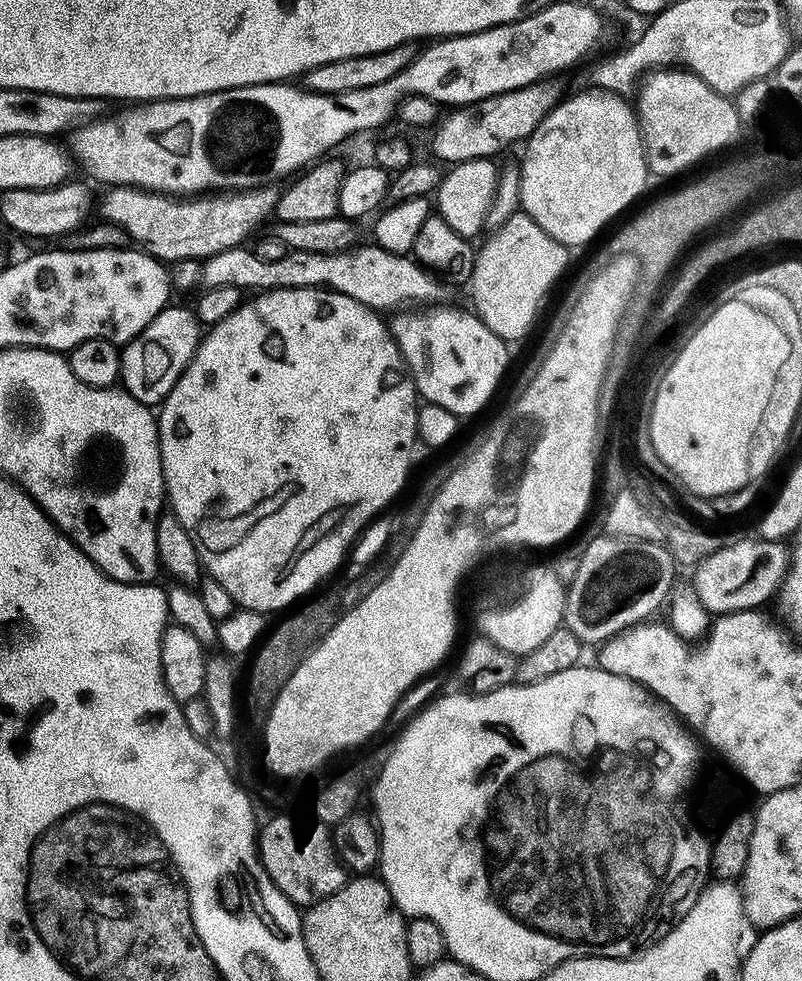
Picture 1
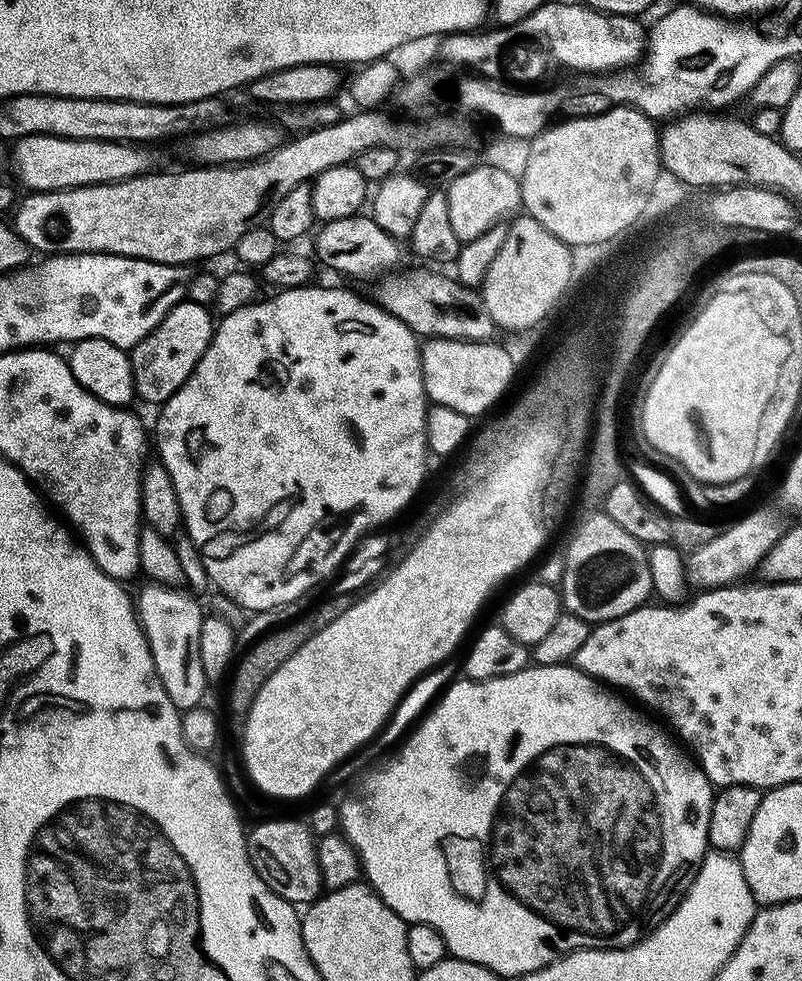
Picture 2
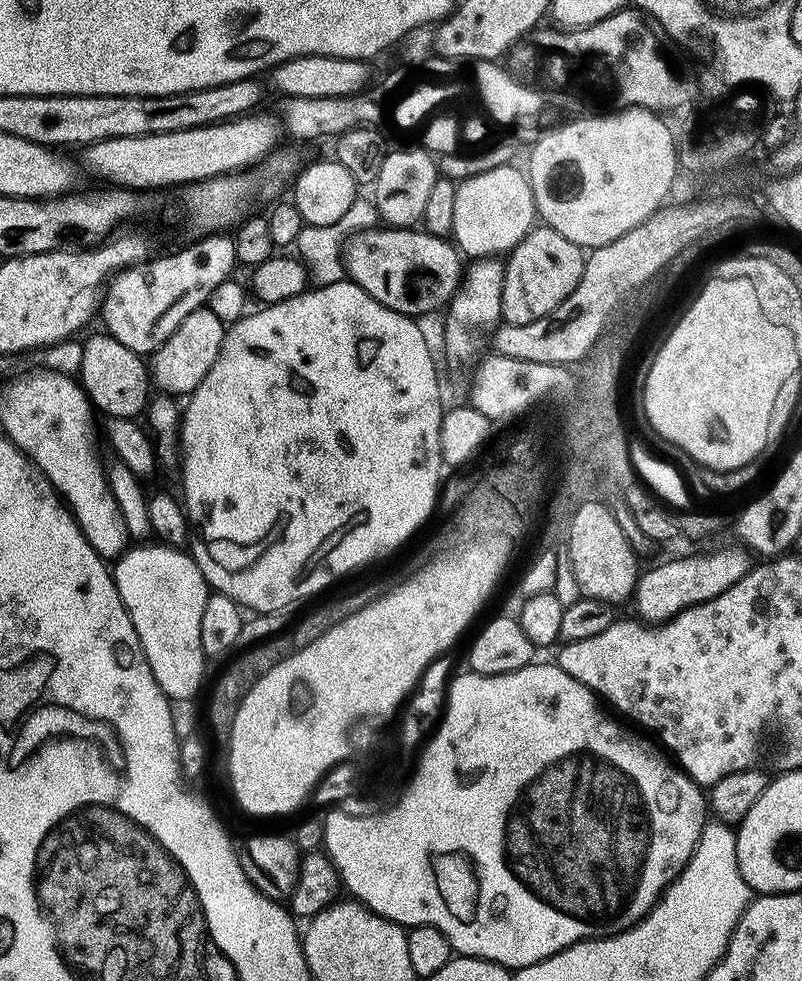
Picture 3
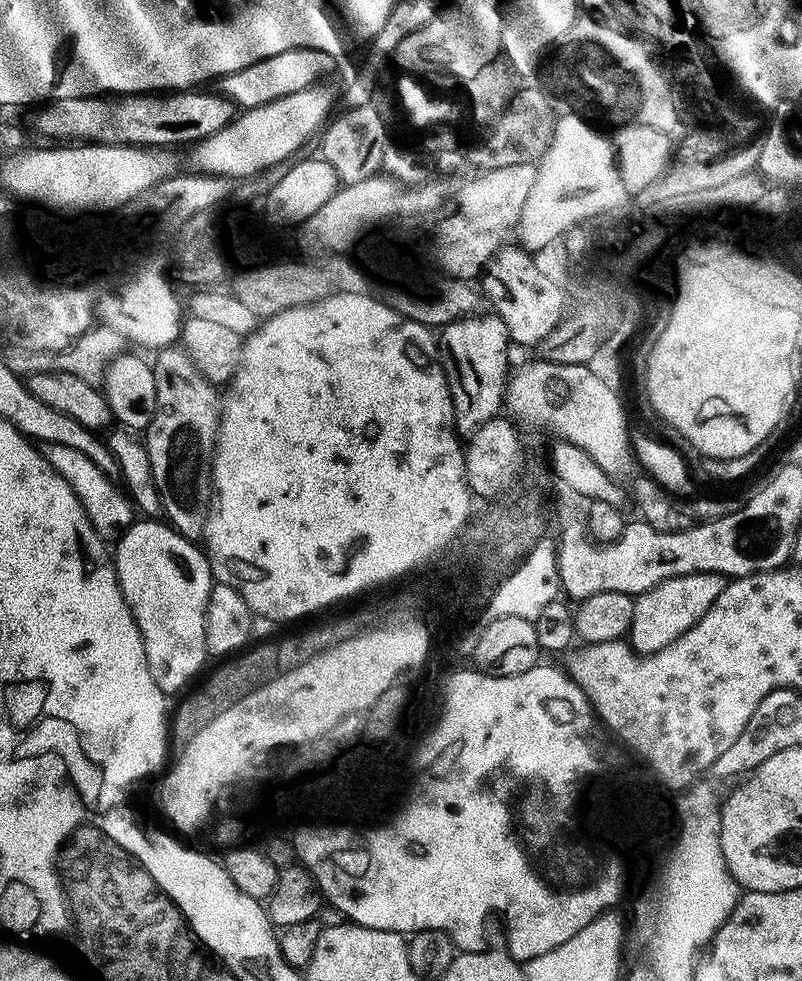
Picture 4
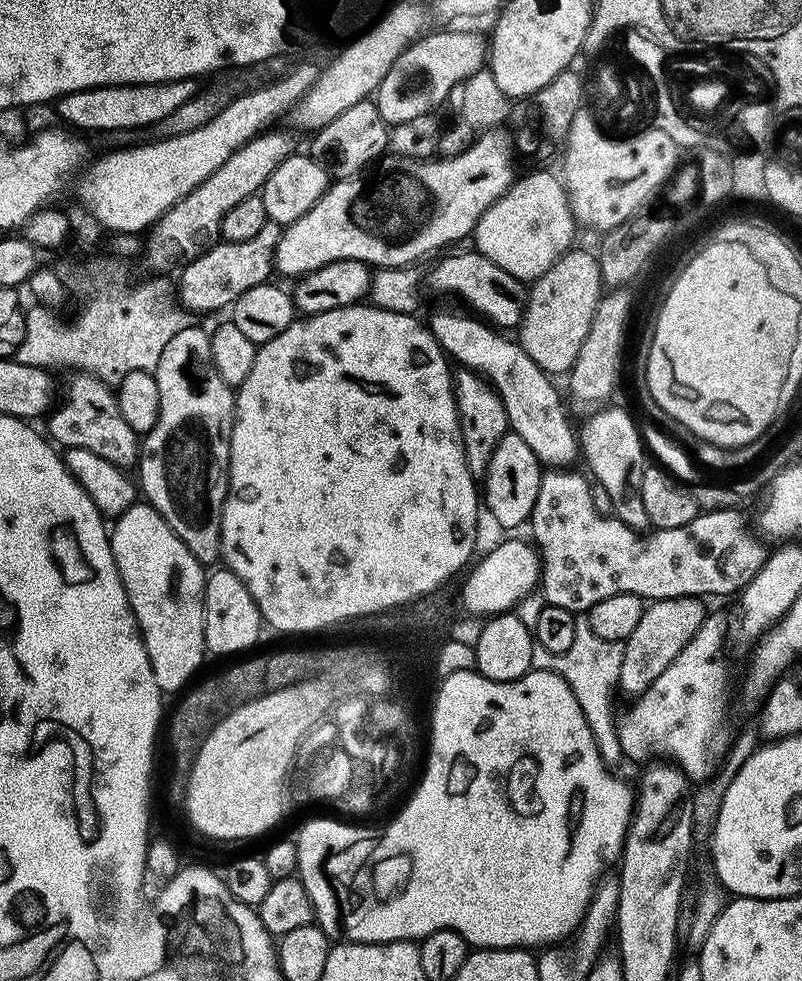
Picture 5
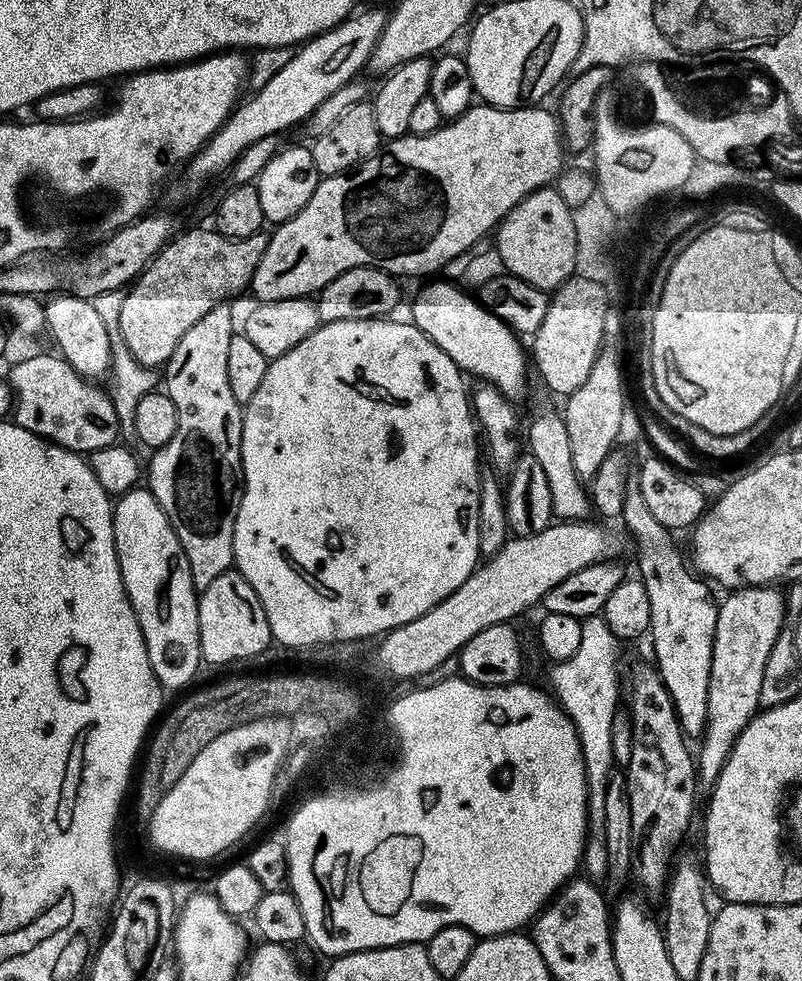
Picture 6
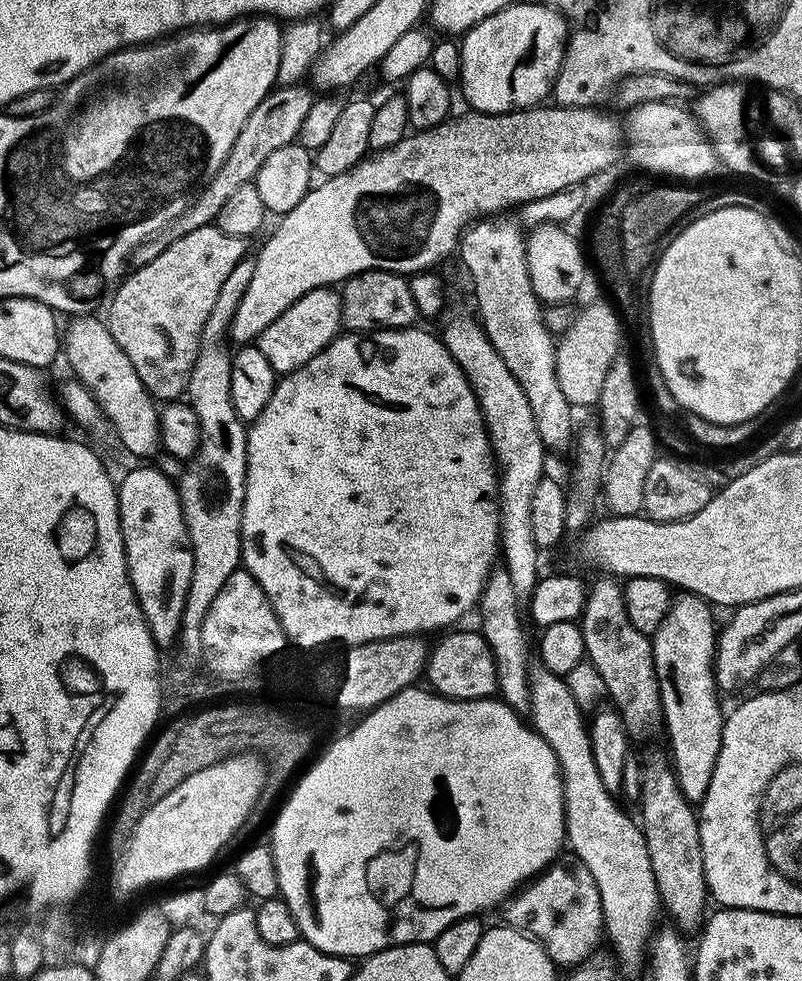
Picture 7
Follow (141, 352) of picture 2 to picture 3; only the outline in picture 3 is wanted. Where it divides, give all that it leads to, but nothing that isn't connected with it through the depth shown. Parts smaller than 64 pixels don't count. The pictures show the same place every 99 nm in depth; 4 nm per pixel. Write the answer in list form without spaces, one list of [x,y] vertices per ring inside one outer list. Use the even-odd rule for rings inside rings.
[[[203,306],[189,314],[176,330],[150,356],[150,380],[153,385],[160,387],[159,391],[171,394],[176,398],[187,397],[206,378],[210,366],[214,366],[214,358],[218,358],[220,347],[224,341],[226,326],[207,306]]]

